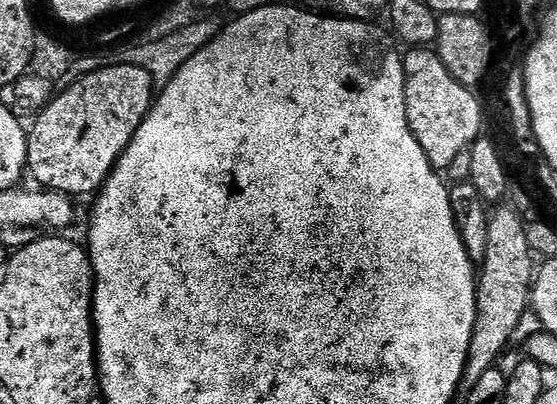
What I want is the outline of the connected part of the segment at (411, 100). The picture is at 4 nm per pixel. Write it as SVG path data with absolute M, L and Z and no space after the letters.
M416 46L403 55L403 72L405 73L405 117L409 121L409 129L413 129L413 137L417 137L417 145L429 157L429 165L443 173L449 165L453 165L456 157L468 154L475 140L480 138L483 127L483 107L479 104L476 92L470 87L461 85L449 69L445 69L445 61L441 61L438 50L430 46Z

